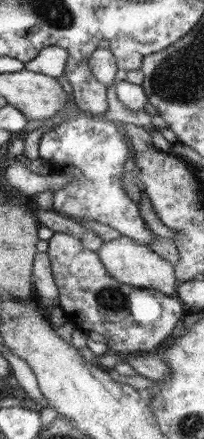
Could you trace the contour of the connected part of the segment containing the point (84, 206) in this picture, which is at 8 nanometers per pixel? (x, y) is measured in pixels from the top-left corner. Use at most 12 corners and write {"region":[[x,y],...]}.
{"region":[[83,110],[43,133],[39,158],[72,180],[53,210],[150,247],[121,187],[125,139],[83,139]]}

